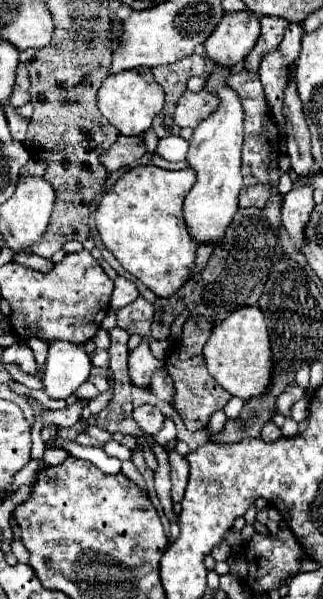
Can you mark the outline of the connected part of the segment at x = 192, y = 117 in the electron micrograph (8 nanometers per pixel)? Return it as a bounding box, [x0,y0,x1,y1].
[175,92,219,128]

